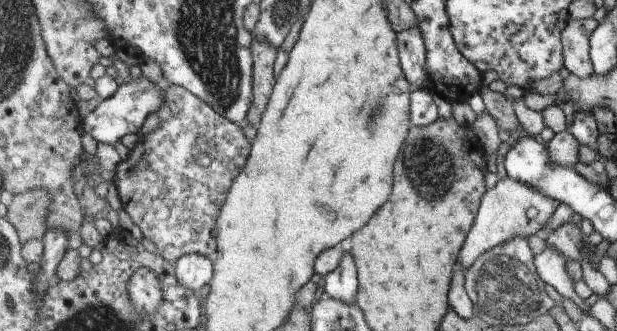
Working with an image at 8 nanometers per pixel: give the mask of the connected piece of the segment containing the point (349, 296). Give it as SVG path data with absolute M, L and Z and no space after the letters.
M348 244L345 245L345 249L347 251L344 254L342 264L325 278L324 291L334 300L354 304L354 302L357 302L360 282L358 282L358 270L356 270L356 264L354 264L354 256L350 254Z

